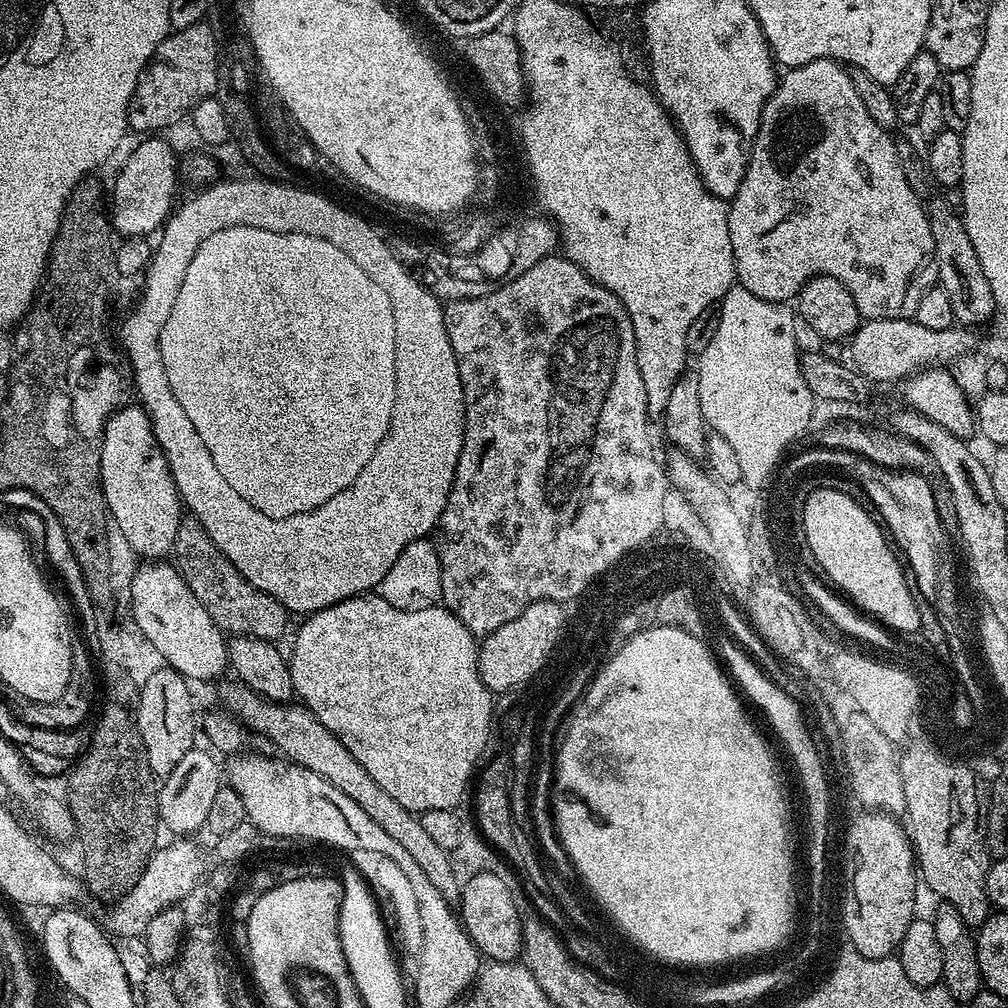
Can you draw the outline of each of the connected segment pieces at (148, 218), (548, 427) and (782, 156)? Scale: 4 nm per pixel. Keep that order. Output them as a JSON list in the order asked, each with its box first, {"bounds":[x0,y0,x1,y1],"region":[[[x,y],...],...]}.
[{"bounds":[110,138,178,237],"region":[[[144,138],[140,145],[129,154],[116,176],[116,185],[110,188],[110,219],[113,229],[121,237],[151,237],[151,232],[163,229],[165,221],[174,211],[172,199],[176,196],[176,176],[178,180],[178,156],[172,153],[172,148],[164,138]]]},{"bounds":[434,254,660,638],"region":[[[551,254],[542,258],[521,277],[511,277],[507,282],[493,287],[492,292],[485,296],[447,301],[444,304],[444,321],[446,322],[446,334],[450,338],[450,346],[454,346],[454,358],[458,362],[458,370],[462,378],[464,441],[462,442],[462,454],[458,458],[458,466],[450,490],[450,498],[446,502],[434,529],[434,543],[438,554],[438,562],[441,563],[440,599],[443,607],[455,614],[458,622],[462,622],[462,626],[466,626],[466,630],[470,630],[473,636],[477,638],[483,638],[494,630],[498,630],[498,626],[510,622],[510,618],[518,618],[518,614],[522,610],[526,610],[526,606],[530,606],[535,600],[560,602],[564,601],[562,598],[572,600],[575,596],[582,595],[584,591],[585,595],[592,584],[588,576],[596,576],[596,572],[600,572],[600,568],[604,568],[604,564],[612,564],[612,560],[616,560],[616,556],[620,556],[620,552],[624,552],[624,548],[632,548],[632,544],[636,544],[636,540],[644,540],[644,536],[648,536],[648,532],[652,532],[652,528],[656,528],[656,520],[660,520],[660,502],[654,502],[656,498],[652,498],[652,500],[646,498],[646,488],[648,488],[646,486],[646,460],[650,462],[650,456],[657,456],[658,454],[650,454],[650,449],[654,447],[654,441],[652,441],[651,434],[648,433],[650,417],[648,415],[648,403],[646,402],[646,386],[642,386],[642,370],[638,370],[636,339],[634,338],[634,326],[630,322],[630,314],[624,309],[624,303],[613,292],[606,290],[600,284],[595,284],[578,265],[570,262],[563,255]]]},{"bounds":[728,60,937,319],"region":[[[811,60],[797,68],[787,69],[779,77],[776,89],[762,110],[756,138],[752,141],[752,150],[748,154],[748,168],[738,186],[738,194],[733,196],[728,204],[730,246],[736,259],[736,279],[739,287],[750,290],[750,294],[758,294],[758,298],[763,300],[782,304],[791,301],[791,296],[792,299],[799,297],[800,287],[809,278],[828,275],[842,282],[850,290],[863,319],[911,319],[924,290],[932,288],[937,283],[937,259],[934,258],[934,238],[930,233],[927,209],[921,197],[910,189],[910,184],[902,172],[900,156],[896,152],[897,143],[890,136],[891,133],[887,129],[878,126],[870,118],[845,65],[835,60]]]}]

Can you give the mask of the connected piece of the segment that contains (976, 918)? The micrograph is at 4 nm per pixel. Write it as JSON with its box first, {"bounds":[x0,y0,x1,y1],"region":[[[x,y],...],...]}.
{"bounds":[899,748,990,930],"region":[[[926,748],[916,752],[899,753],[903,793],[905,794],[906,831],[912,841],[912,850],[916,853],[916,867],[919,879],[933,892],[937,901],[954,906],[962,914],[962,922],[975,930],[986,922],[990,914],[990,905],[986,898],[986,870],[990,863],[988,847],[978,838],[975,815],[971,805],[972,784],[963,779],[954,766],[945,763],[941,755],[933,757]]]}

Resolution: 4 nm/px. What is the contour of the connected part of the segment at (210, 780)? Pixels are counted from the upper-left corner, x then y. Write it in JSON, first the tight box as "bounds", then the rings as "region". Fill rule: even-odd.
{"bounds":[157,748,222,838],"region":[[[193,748],[183,755],[182,761],[174,766],[174,770],[168,776],[163,777],[159,785],[157,798],[157,810],[159,823],[176,832],[177,837],[188,838],[196,832],[208,820],[212,807],[216,804],[216,795],[220,792],[220,780],[222,784],[222,770],[218,768],[215,760],[204,750]]]}

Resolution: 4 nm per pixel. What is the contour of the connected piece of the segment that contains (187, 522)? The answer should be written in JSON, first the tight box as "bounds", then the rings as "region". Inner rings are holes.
{"bounds":[171,518,290,641],"region":[[[195,518],[181,519],[178,534],[174,534],[174,546],[171,555],[176,556],[174,567],[190,586],[190,594],[198,598],[198,602],[214,618],[221,632],[232,636],[252,636],[255,640],[279,641],[279,636],[288,628],[290,613],[270,594],[258,590],[225,558],[214,546],[210,534]]]}

